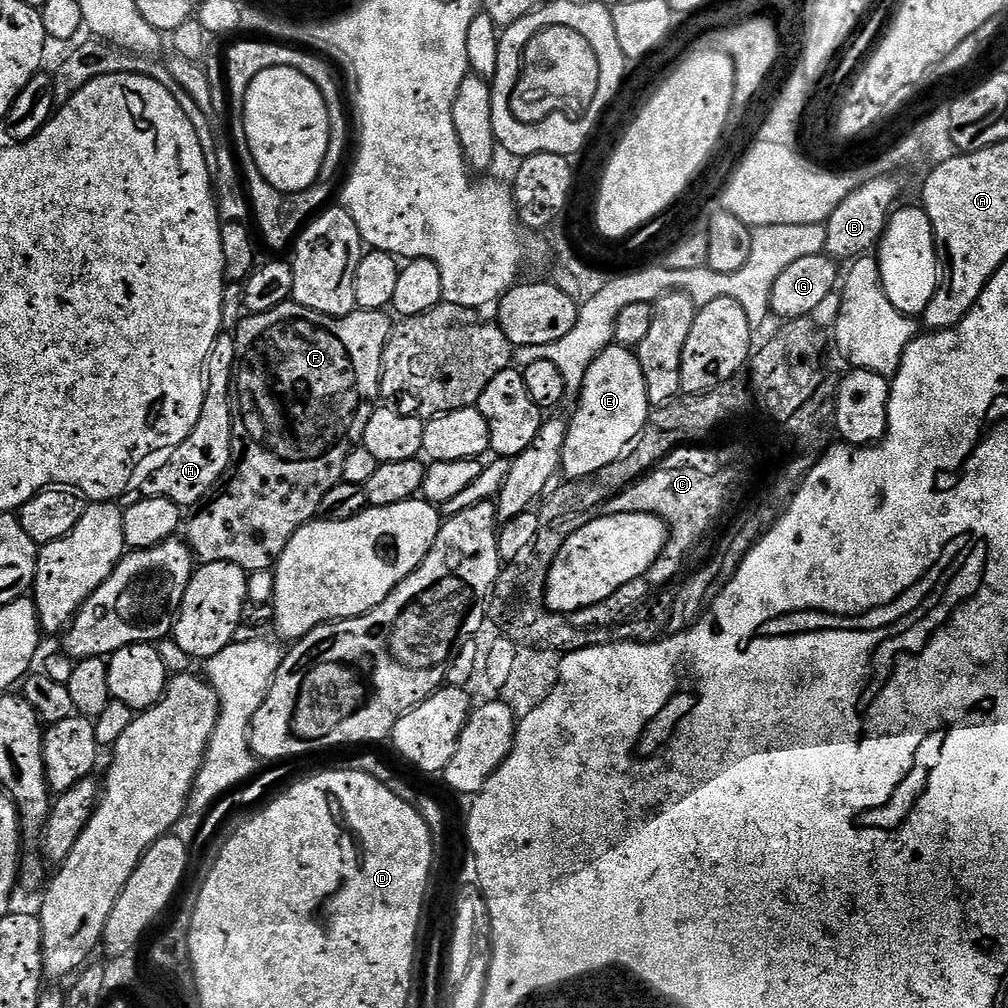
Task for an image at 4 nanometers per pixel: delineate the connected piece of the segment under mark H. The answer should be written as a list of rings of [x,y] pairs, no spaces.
[[[224,342],[213,348],[204,367],[204,401],[202,414],[191,434],[176,448],[158,450],[150,454],[134,470],[134,480],[127,495],[149,500],[161,496],[163,500],[196,506],[211,493],[220,482],[231,461],[232,414],[234,411],[234,352]]]

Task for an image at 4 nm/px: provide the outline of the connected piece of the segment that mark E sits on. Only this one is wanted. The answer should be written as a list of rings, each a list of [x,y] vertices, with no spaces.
[[[619,346],[602,350],[602,354],[590,362],[590,370],[586,370],[586,378],[575,404],[576,413],[568,420],[560,467],[569,481],[576,482],[582,476],[580,468],[588,464],[589,473],[592,474],[602,470],[623,457],[630,445],[639,440],[641,432],[649,427],[646,378],[642,378],[642,366],[638,366],[635,351]]]

